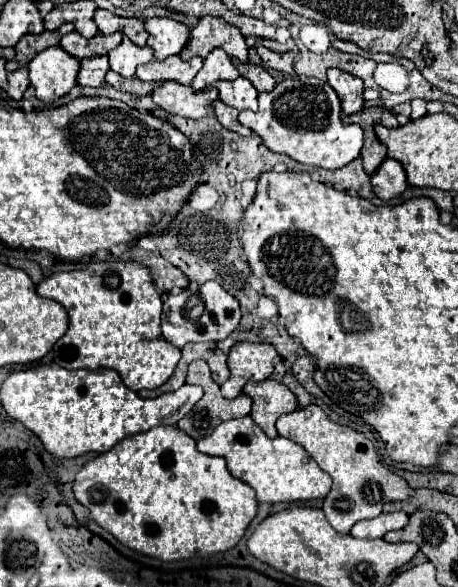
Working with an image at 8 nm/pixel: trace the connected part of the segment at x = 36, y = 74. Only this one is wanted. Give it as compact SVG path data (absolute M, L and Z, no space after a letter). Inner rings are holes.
M49 47L41 51L29 63L29 77L37 99L49 105L67 95L77 83L77 71L79 61L61 47Z

